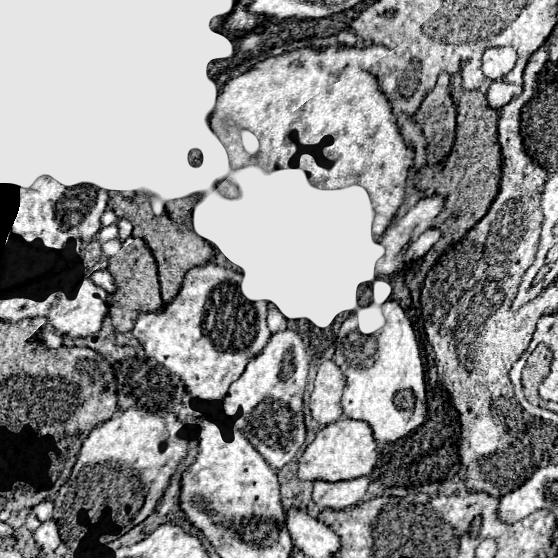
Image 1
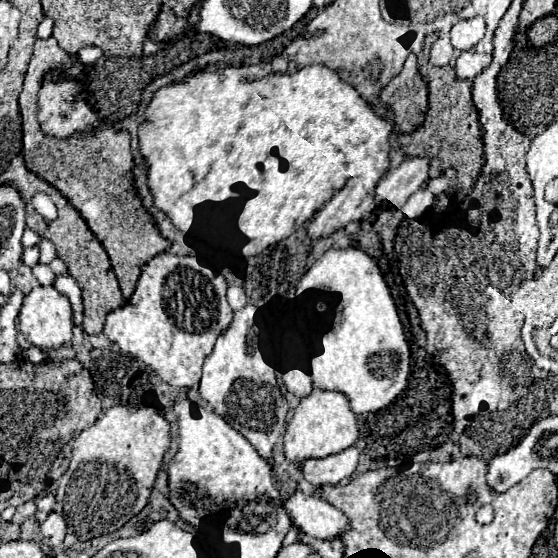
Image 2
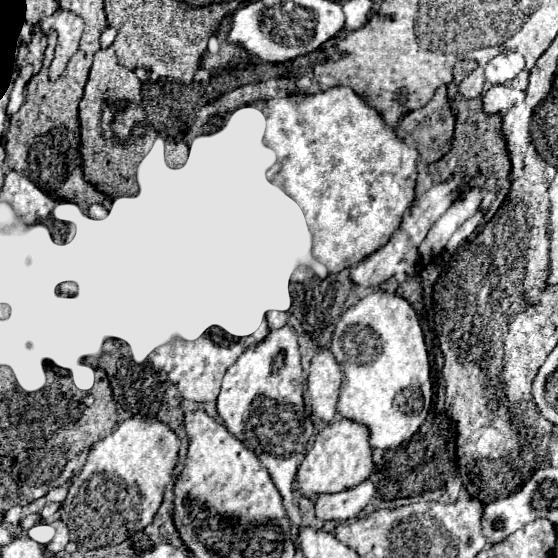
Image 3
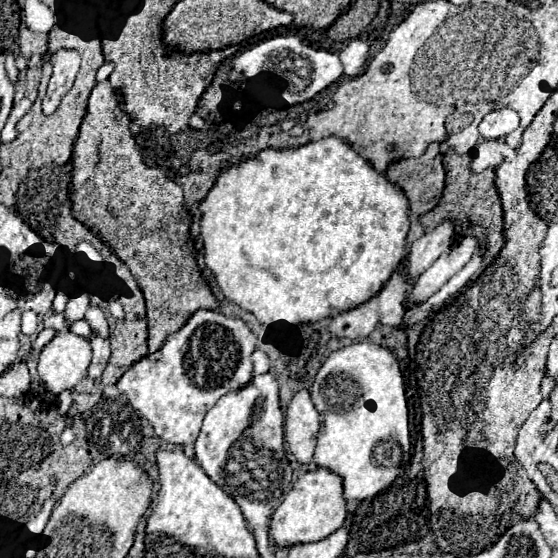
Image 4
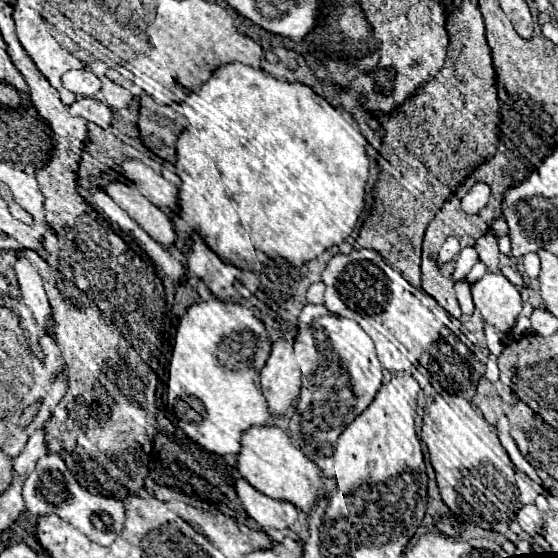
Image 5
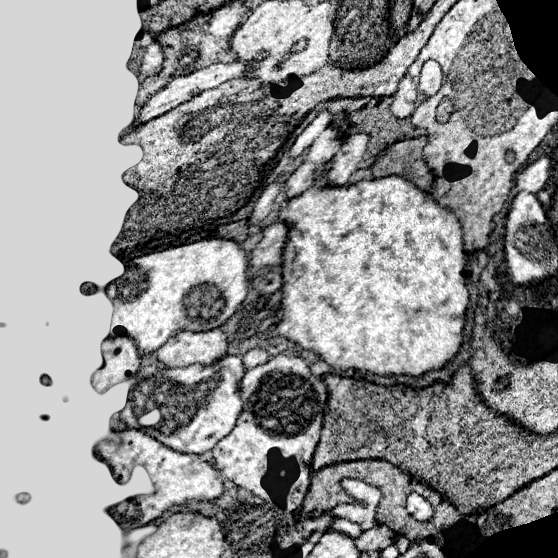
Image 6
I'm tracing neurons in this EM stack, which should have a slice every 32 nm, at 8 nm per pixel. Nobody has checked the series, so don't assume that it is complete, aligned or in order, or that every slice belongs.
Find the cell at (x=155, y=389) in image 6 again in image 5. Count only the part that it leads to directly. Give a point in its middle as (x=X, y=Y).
(x=338, y=373)

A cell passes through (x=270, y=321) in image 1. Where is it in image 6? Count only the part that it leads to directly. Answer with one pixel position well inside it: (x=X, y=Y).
(x=257, y=357)

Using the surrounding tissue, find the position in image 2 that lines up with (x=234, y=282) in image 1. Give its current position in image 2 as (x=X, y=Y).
(x=187, y=266)

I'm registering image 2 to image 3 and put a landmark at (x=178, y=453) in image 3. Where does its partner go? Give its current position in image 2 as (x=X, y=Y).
(x=164, y=437)

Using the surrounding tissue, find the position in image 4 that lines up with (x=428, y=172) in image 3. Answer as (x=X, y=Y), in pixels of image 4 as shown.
(x=417, y=223)

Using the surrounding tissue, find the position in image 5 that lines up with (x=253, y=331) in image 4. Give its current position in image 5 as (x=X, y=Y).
(x=324, y=263)

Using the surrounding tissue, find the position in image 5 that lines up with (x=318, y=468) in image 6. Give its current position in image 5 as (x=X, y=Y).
(x=419, y=284)

